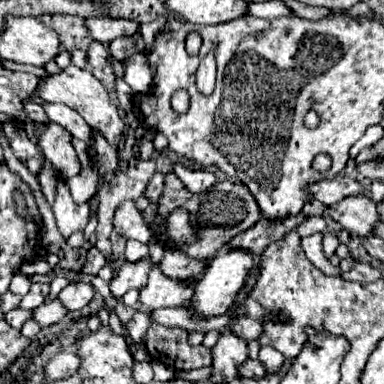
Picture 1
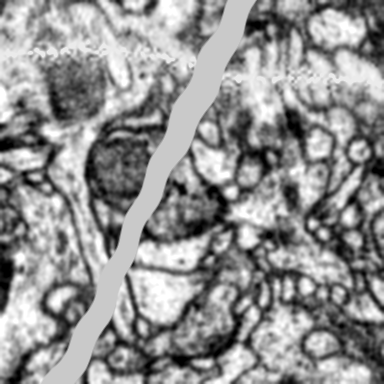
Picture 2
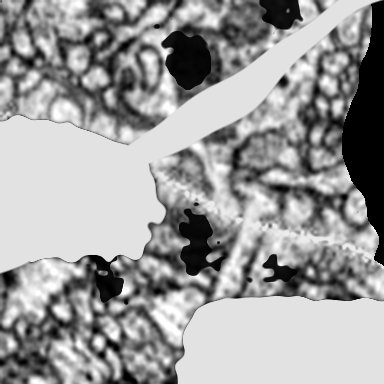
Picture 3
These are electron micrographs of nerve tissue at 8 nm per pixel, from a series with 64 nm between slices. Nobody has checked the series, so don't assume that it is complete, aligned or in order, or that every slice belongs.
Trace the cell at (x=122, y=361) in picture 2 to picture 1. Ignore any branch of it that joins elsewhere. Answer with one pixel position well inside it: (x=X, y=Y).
(x=252, y=369)

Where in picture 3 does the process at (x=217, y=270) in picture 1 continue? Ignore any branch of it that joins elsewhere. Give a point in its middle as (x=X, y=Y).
(x=181, y=314)

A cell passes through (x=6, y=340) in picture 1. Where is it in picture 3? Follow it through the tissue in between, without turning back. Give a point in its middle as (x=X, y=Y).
(x=1, y=345)

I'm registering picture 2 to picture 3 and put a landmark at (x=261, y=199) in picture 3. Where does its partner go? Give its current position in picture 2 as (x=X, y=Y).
(x=39, y=159)

